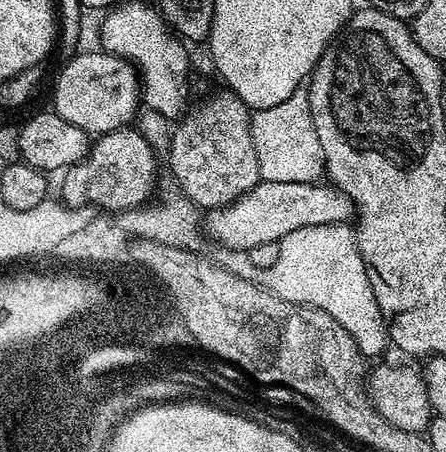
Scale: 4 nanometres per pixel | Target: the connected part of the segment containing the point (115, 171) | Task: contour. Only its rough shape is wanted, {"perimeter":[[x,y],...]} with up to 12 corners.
{"perimeter":[[138,127],[101,134],[62,197],[117,214],[151,200],[159,154]]}

